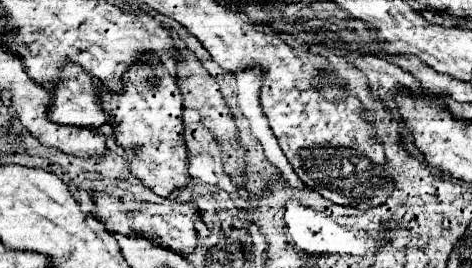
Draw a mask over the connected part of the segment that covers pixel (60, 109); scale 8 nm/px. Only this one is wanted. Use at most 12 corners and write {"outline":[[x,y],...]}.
{"outline":[[62,67],[50,119],[60,125],[102,127],[96,79],[82,67]]}

